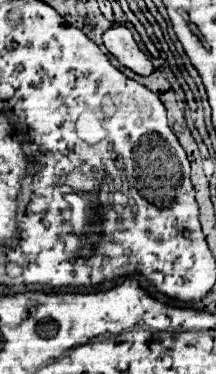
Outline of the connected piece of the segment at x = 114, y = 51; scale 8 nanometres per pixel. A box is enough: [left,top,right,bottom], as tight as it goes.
[104,26,154,76]

